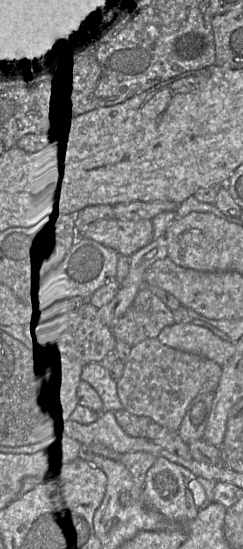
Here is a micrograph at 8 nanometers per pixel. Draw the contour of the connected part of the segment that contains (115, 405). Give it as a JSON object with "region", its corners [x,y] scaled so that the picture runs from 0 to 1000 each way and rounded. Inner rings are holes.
{"region":[[[412,659],[346,667],[333,674],[333,690],[403,716],[424,732],[428,749],[477,750],[510,745],[486,721],[481,696]]]}

